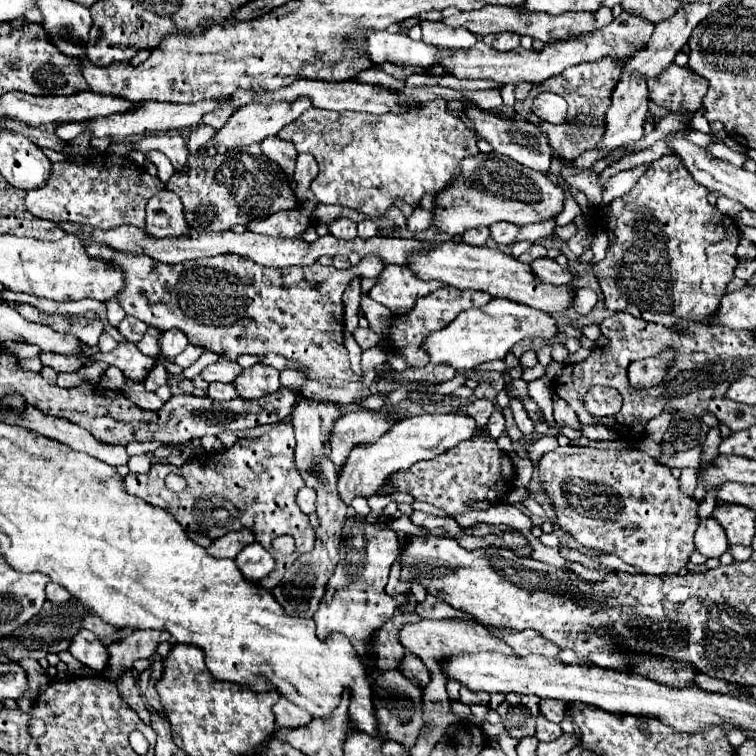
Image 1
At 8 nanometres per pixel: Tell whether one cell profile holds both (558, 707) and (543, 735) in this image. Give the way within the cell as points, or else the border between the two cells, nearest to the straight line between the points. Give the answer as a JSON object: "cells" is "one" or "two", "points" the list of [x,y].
{"cells":"two","points":[[541,715],[543,715],[543,718],[546,718],[549,722],[560,724]]}

